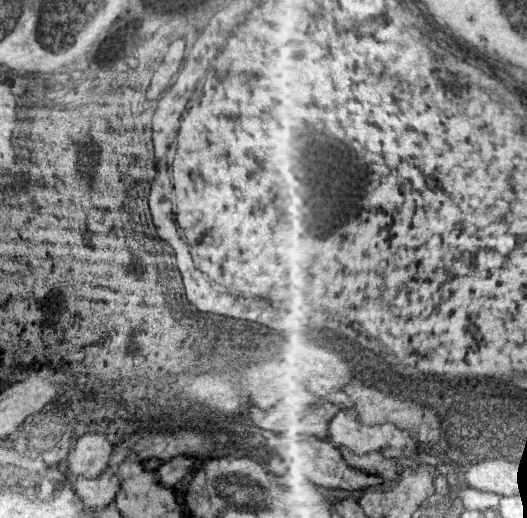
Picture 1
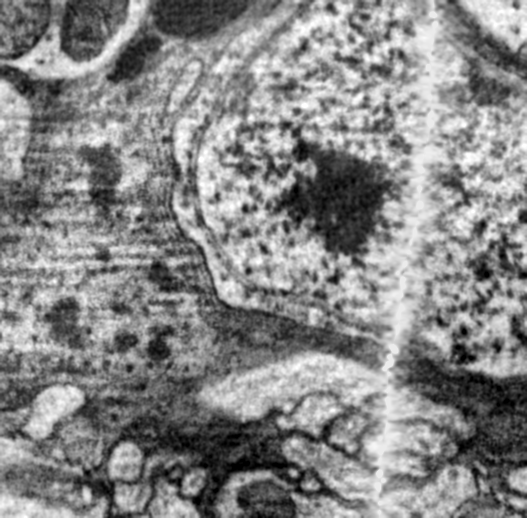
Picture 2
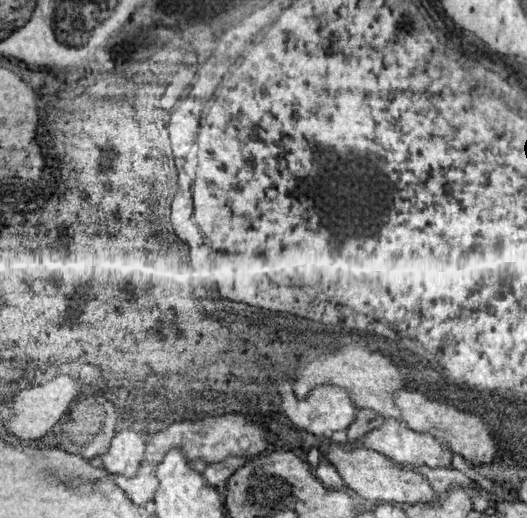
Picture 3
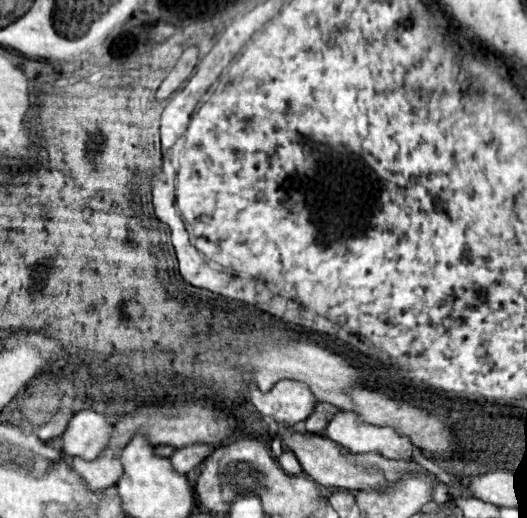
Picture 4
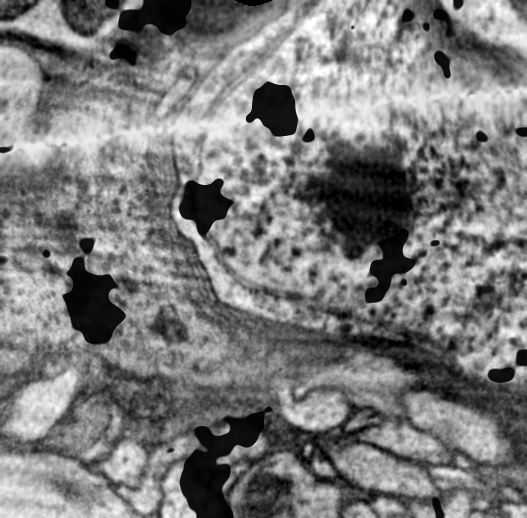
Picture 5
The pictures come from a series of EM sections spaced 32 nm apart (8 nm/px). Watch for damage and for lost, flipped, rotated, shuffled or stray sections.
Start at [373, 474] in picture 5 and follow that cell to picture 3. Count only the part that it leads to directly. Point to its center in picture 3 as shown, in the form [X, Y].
[373, 476]

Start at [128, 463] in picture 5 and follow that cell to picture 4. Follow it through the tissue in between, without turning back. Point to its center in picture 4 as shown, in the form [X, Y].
[89, 434]

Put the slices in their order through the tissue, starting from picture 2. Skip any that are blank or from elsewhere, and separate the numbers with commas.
2, 1, 4, 3, 5

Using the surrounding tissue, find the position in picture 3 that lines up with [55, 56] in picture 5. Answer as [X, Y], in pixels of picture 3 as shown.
[46, 76]

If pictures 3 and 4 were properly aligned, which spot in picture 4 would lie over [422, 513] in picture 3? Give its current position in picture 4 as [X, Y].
[376, 502]

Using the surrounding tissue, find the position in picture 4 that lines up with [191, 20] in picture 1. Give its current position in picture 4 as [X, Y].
[207, 28]

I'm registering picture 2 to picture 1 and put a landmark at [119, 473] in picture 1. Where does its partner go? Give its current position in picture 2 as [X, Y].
[149, 481]

